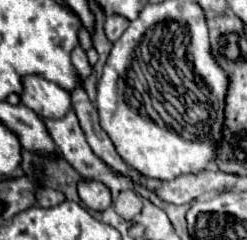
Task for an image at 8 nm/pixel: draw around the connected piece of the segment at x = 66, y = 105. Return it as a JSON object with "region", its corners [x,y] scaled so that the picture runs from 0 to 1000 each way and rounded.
{"region":[[[109,317],[109,325],[93,325],[93,358],[101,358],[101,375],[85,392],[85,433],[126,450],[150,483],[166,483],[166,492],[239,492],[239,483],[263,483],[279,467],[287,400],[279,400],[279,383],[239,367],[223,342],[198,342],[174,317]]]}

